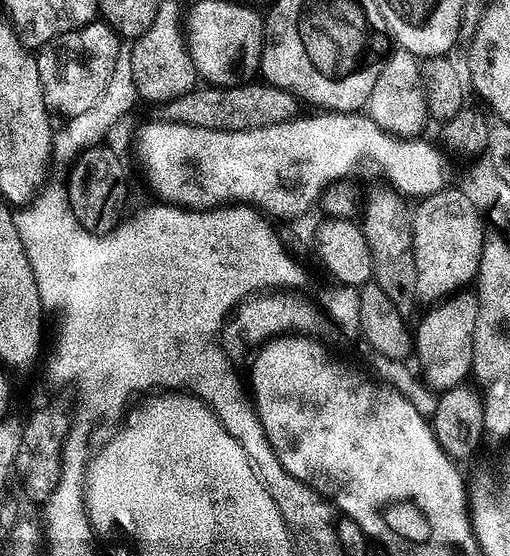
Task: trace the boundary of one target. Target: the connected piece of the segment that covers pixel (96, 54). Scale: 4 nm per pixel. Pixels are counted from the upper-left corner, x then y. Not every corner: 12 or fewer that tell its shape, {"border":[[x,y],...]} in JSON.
{"border":[[103,22],[45,44],[44,101],[60,118],[102,98],[121,37]]}

